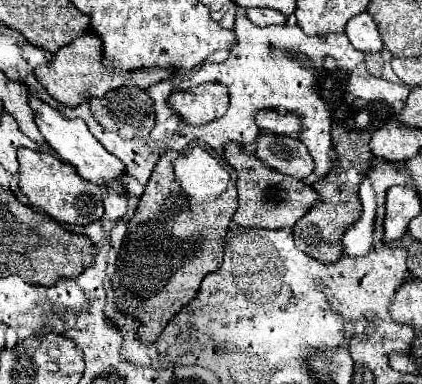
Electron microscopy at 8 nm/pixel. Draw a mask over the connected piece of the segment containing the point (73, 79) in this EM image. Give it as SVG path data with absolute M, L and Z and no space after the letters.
M86 33L78 39L74 39L72 43L64 45L62 49L58 49L58 53L52 57L50 63L44 63L40 67L34 69L34 77L38 79L38 83L42 83L42 87L64 107L74 107L80 105L92 97L102 97L106 91L124 87L124 85L138 85L140 89L146 89L148 85L154 85L162 79L172 77L172 73L160 71L160 69L140 69L140 71L118 71L112 67L104 67L102 65L102 49L100 49L100 41L94 39L94 35Z

